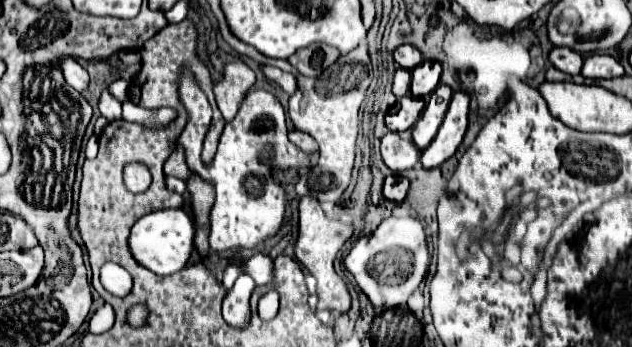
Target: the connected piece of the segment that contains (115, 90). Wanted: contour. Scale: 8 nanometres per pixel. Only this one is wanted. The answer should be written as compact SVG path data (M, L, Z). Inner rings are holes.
M113 81L111 85L109 85L109 89L111 89L111 93L119 99L119 101L125 101L127 99L127 91L129 91L130 82L127 81Z

